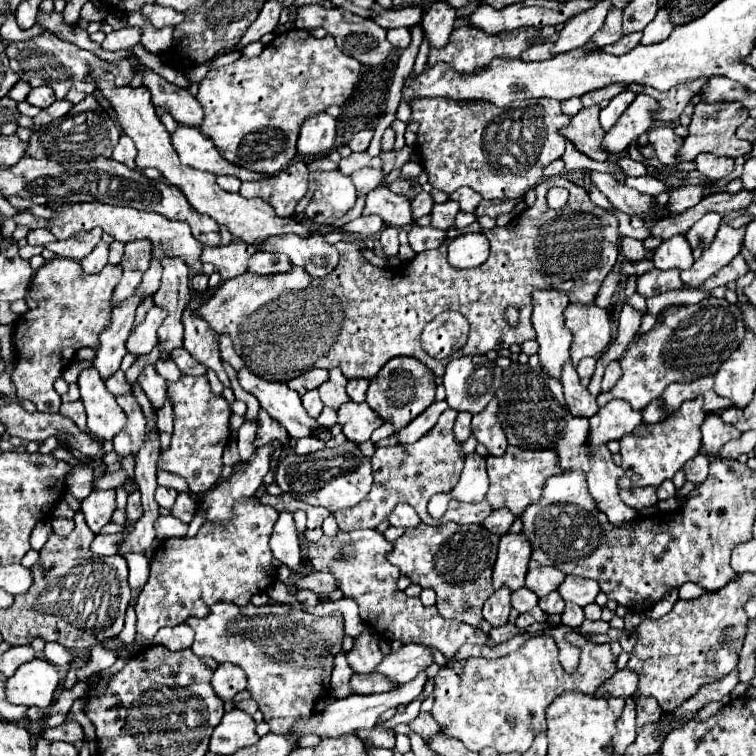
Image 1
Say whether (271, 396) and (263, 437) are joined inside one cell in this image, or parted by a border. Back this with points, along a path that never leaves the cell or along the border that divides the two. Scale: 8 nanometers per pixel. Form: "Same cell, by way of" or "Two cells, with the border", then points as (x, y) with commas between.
Two cells, with the border (261, 409), (265, 409), (269, 413), (269, 416), (272, 416), (277, 422), (279, 422), (279, 424), (283, 426), (283, 428), (289, 433), (290, 437)

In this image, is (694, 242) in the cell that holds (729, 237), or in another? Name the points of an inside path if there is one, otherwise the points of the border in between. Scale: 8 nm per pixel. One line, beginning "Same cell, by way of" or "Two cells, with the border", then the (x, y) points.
Two cells, with the border (704, 249), (708, 248), (711, 245), (711, 242), (713, 242), (713, 240), (715, 239), (715, 236), (719, 231), (721, 222), (723, 221), (723, 218)

